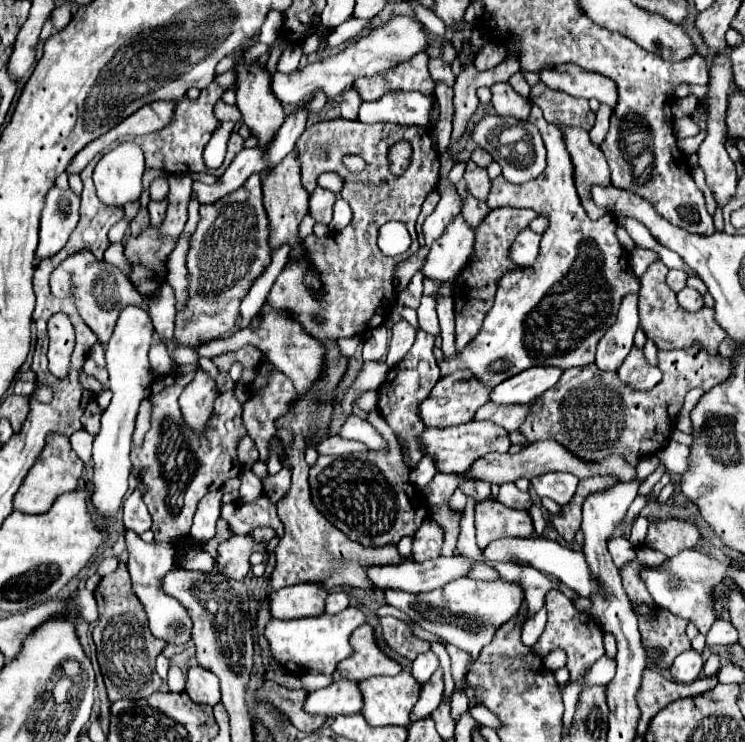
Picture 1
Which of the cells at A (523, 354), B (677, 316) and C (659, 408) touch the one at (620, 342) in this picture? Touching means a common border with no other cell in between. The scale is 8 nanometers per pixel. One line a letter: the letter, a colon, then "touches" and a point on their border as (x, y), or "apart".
A: touches (612, 324)
B: touches (637, 309)
C: touches (602, 369)

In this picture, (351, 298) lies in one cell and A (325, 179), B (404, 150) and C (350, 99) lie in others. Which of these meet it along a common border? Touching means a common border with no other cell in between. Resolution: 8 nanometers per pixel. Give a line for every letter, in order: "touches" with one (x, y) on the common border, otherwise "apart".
A: touches (332, 172)
B: touches (409, 161)
C: touches (349, 119)

